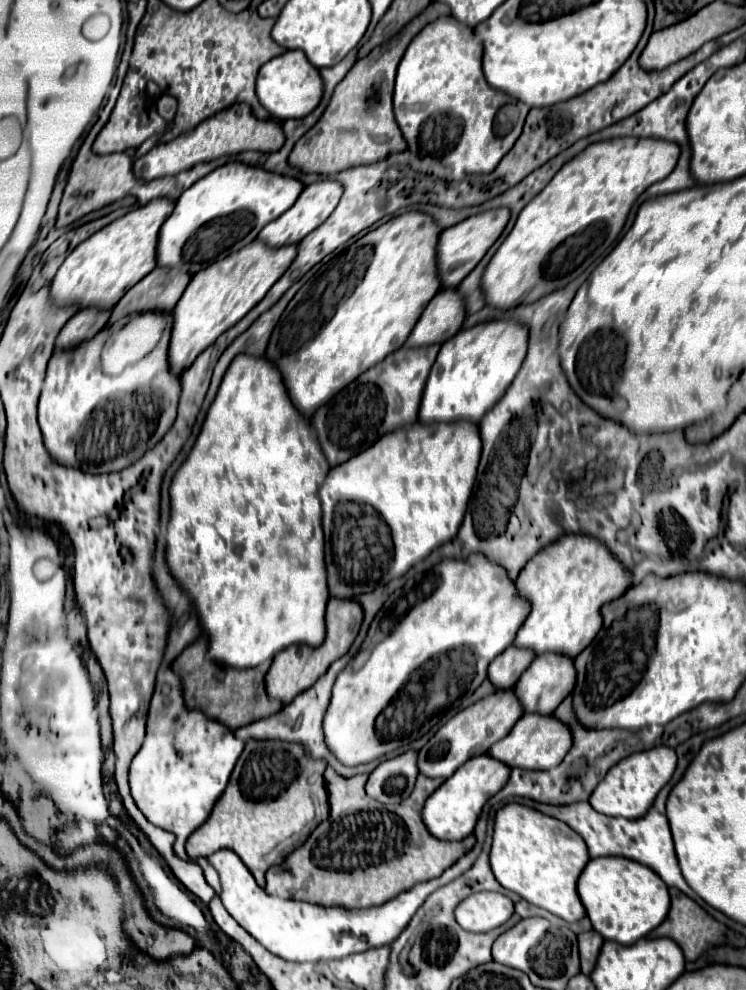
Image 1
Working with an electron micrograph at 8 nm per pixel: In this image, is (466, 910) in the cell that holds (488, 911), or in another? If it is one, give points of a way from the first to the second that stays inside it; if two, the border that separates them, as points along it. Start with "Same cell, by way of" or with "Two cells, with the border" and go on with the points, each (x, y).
Same cell, by way of (476, 908)

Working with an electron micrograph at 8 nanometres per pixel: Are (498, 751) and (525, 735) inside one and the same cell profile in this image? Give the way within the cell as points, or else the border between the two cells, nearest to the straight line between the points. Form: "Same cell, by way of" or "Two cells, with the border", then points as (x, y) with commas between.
Same cell, by way of (511, 748)

